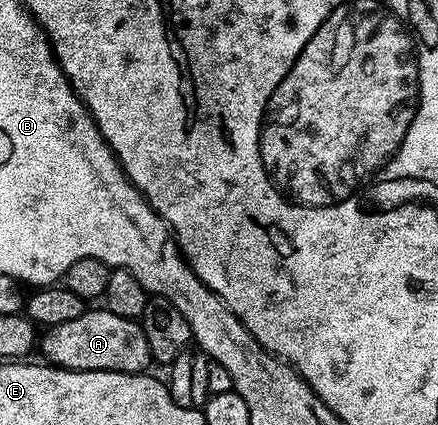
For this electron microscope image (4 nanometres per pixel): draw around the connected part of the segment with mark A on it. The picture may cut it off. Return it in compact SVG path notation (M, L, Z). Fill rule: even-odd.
M106 307L89 308L78 319L70 319L70 323L53 325L43 334L39 342L39 352L44 352L43 360L62 369L101 369L111 373L144 373L147 365L153 364L152 352L146 343L143 324L137 323L131 317L119 317Z

